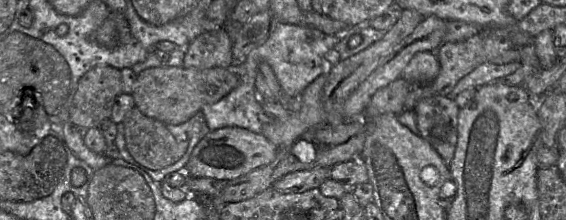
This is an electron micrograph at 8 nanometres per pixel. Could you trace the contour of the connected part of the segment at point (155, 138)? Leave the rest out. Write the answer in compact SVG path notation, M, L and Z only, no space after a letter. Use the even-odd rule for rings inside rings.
M136 106L127 113L123 124L129 153L150 170L174 164L186 151L187 141L178 143L163 122L144 115Z

